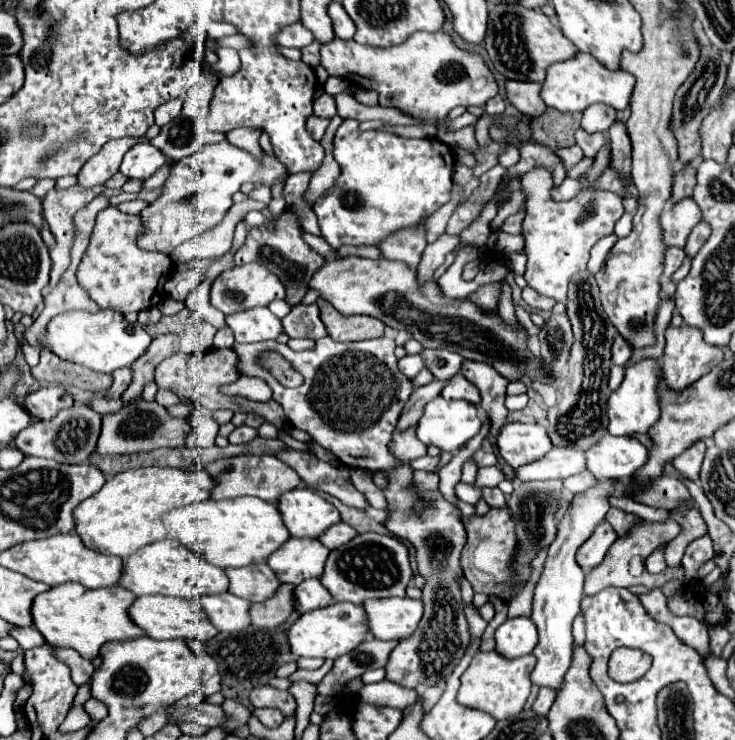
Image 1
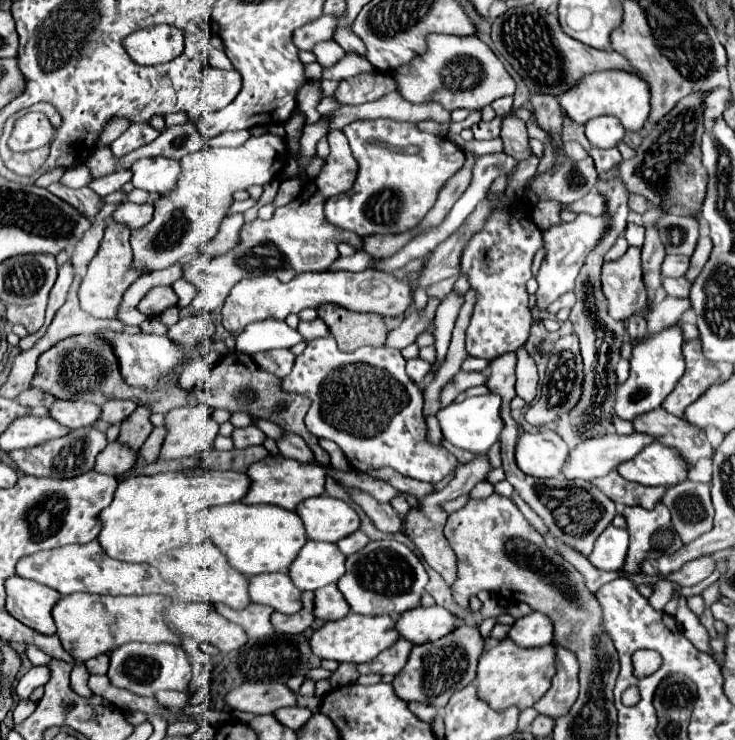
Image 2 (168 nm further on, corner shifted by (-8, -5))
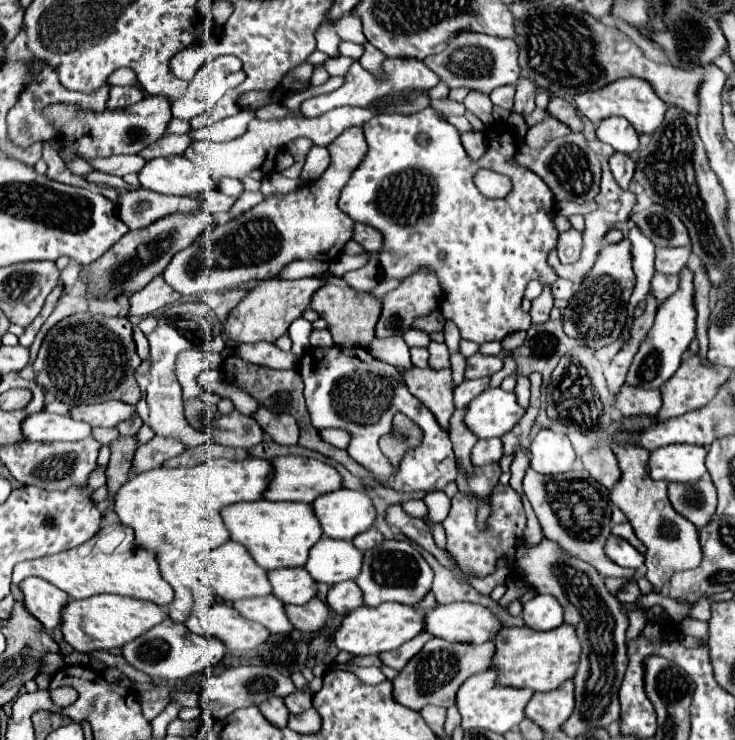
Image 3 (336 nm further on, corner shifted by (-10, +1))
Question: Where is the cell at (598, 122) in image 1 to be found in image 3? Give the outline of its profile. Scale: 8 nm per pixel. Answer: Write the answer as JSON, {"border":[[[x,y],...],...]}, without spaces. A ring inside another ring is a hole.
{"border":[[[607,117],[597,125],[597,139],[611,145],[615,151],[633,153],[639,147],[639,139],[631,123],[623,117]]]}

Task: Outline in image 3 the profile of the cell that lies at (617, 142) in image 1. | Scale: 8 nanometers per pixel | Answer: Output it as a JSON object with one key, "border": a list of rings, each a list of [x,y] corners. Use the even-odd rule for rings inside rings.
{"border":[[[603,163],[601,191],[599,191],[599,195],[595,197],[595,201],[597,201],[599,209],[597,209],[595,213],[585,215],[585,233],[583,233],[583,243],[585,243],[585,245],[583,245],[583,251],[581,251],[581,259],[579,259],[577,263],[573,263],[573,265],[561,265],[556,249],[553,249],[549,253],[547,259],[548,264],[557,271],[559,277],[565,277],[565,279],[573,281],[573,285],[575,285],[575,293],[579,291],[579,285],[583,283],[583,277],[587,277],[587,273],[591,271],[591,265],[595,263],[595,257],[597,257],[599,251],[603,249],[601,243],[603,243],[607,231],[611,231],[615,223],[623,223],[623,221],[627,221],[629,215],[631,215],[631,211],[633,211],[633,207],[635,207],[635,195],[629,193],[629,191],[623,191],[623,189],[619,189],[619,185],[615,185],[615,177],[611,175],[611,171],[609,171],[609,167],[607,167],[605,163]]]}

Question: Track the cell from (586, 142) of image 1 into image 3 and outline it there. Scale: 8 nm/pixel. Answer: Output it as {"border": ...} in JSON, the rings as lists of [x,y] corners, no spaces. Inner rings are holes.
{"border":[[[613,153],[609,157],[609,167],[611,167],[611,173],[615,175],[617,183],[623,189],[627,189],[631,177],[633,177],[633,171],[635,171],[635,163],[631,161],[631,157],[625,153]]]}

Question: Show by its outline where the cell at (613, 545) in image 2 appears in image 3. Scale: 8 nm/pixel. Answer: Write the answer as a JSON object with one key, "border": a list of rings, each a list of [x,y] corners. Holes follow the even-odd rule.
{"border":[[[611,533],[611,537],[607,539],[607,545],[605,545],[605,553],[611,561],[615,561],[619,567],[641,567],[643,565],[643,555],[631,545],[627,543],[625,539],[619,539]]]}

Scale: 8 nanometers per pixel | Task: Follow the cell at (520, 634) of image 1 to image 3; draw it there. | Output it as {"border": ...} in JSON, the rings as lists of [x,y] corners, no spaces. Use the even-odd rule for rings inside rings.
{"border":[[[537,595],[523,605],[523,621],[529,629],[549,631],[563,623],[563,609],[551,595]]]}

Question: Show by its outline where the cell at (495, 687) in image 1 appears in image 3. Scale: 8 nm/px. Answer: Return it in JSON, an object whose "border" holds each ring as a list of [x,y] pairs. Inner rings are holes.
{"border":[[[561,625],[551,631],[533,631],[529,627],[501,629],[495,637],[495,655],[491,669],[497,671],[499,685],[527,687],[533,691],[551,691],[575,675],[581,655],[581,643],[571,625]]]}

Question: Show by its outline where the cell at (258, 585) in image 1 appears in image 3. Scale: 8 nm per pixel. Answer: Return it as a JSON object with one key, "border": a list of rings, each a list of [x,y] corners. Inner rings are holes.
{"border":[[[299,567],[299,569],[273,569],[267,573],[273,595],[279,597],[283,603],[293,603],[293,605],[305,605],[315,593],[317,593],[317,583],[311,579],[311,575]]]}

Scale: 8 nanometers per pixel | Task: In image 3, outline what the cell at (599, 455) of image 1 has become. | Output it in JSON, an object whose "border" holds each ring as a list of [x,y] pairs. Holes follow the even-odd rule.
{"border":[[[665,445],[649,455],[647,471],[653,479],[691,483],[705,475],[707,451],[699,445]]]}

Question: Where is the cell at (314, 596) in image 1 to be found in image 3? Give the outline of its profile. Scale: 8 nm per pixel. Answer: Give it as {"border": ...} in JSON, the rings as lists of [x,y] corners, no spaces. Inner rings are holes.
{"border":[[[341,581],[335,583],[329,593],[327,593],[327,603],[329,607],[339,613],[339,615],[347,615],[353,609],[363,605],[363,593],[361,589],[355,585],[355,581]]]}

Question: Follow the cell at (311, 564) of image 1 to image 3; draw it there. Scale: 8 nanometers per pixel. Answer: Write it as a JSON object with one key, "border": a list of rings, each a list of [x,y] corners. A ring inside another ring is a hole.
{"border":[[[321,537],[309,553],[305,569],[317,583],[339,583],[355,579],[361,571],[363,553],[355,549],[351,539]]]}

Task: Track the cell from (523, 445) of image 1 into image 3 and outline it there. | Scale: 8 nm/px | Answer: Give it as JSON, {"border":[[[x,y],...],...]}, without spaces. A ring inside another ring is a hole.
{"border":[[[539,431],[529,447],[531,467],[543,475],[557,475],[571,469],[575,451],[565,433]]]}

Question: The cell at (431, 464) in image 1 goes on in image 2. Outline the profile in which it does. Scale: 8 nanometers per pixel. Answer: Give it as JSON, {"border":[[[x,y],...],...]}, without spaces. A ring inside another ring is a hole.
{"border":[[[333,337],[313,339],[297,357],[293,371],[283,379],[283,387],[285,391],[307,395],[313,401],[305,417],[307,429],[315,437],[335,441],[355,471],[393,467],[405,477],[425,483],[439,483],[457,467],[457,457],[453,453],[441,445],[429,443],[427,439],[427,423],[423,419],[423,393],[405,373],[405,359],[401,351],[389,351],[389,347],[361,347],[353,353],[343,353],[337,349]]]}

